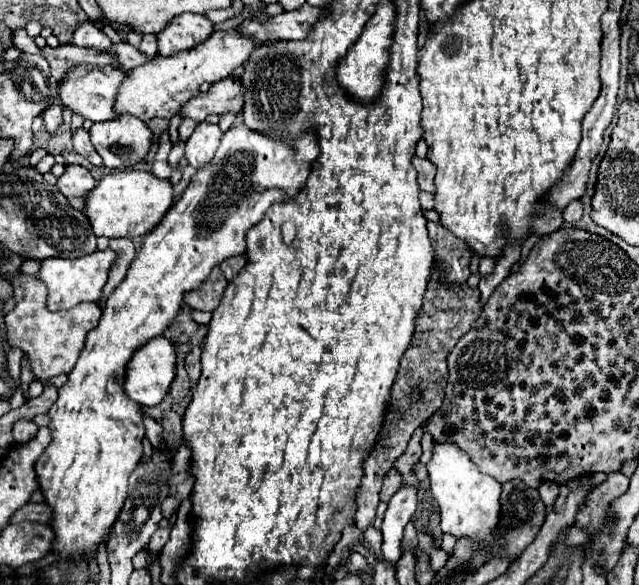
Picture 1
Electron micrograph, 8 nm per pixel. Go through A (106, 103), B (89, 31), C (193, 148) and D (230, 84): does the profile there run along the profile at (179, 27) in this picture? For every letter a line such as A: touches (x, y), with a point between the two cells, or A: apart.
A: apart
B: apart
C: apart
D: apart

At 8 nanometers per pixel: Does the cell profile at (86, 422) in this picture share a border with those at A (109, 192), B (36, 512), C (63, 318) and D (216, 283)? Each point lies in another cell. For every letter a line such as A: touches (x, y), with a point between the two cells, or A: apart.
A: touches (161, 220)
B: touches (51, 509)
C: touches (84, 341)
D: touches (201, 285)

